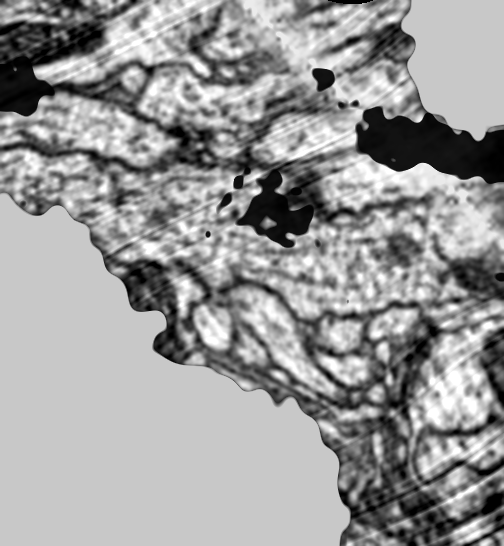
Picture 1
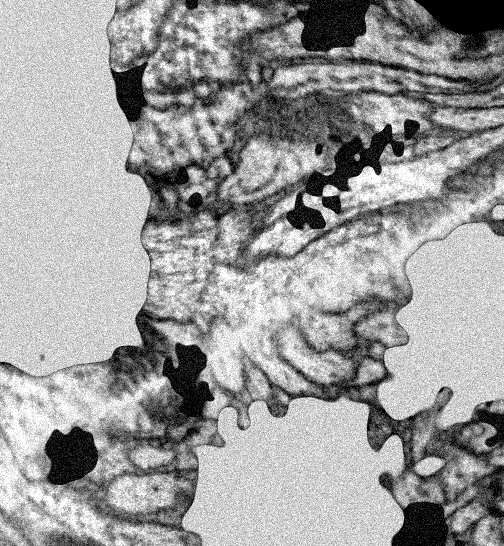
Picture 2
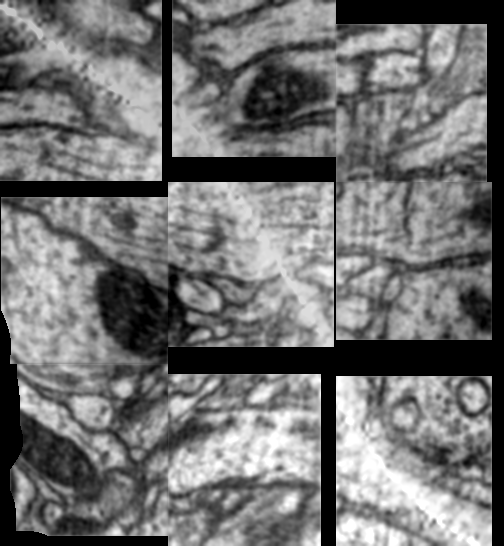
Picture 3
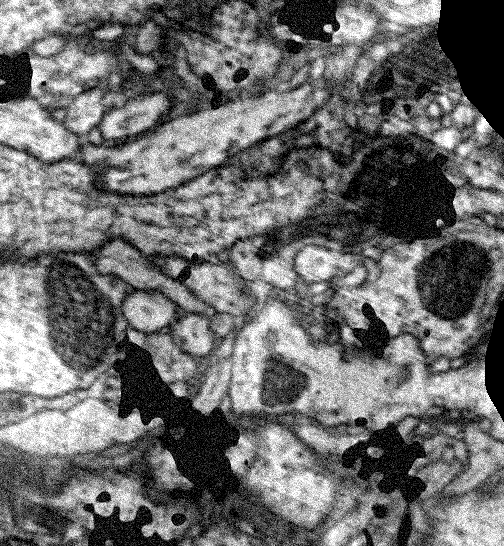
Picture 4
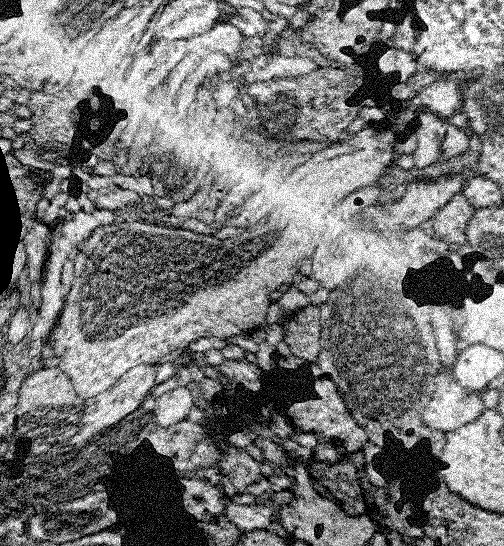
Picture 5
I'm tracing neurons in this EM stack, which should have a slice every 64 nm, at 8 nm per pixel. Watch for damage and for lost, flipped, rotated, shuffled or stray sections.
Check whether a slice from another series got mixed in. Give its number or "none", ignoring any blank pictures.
5

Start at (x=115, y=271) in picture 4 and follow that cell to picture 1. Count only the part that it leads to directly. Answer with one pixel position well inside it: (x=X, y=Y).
(x=265, y=316)

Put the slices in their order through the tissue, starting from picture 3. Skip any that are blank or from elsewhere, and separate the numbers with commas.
3, 1, 2, 4

